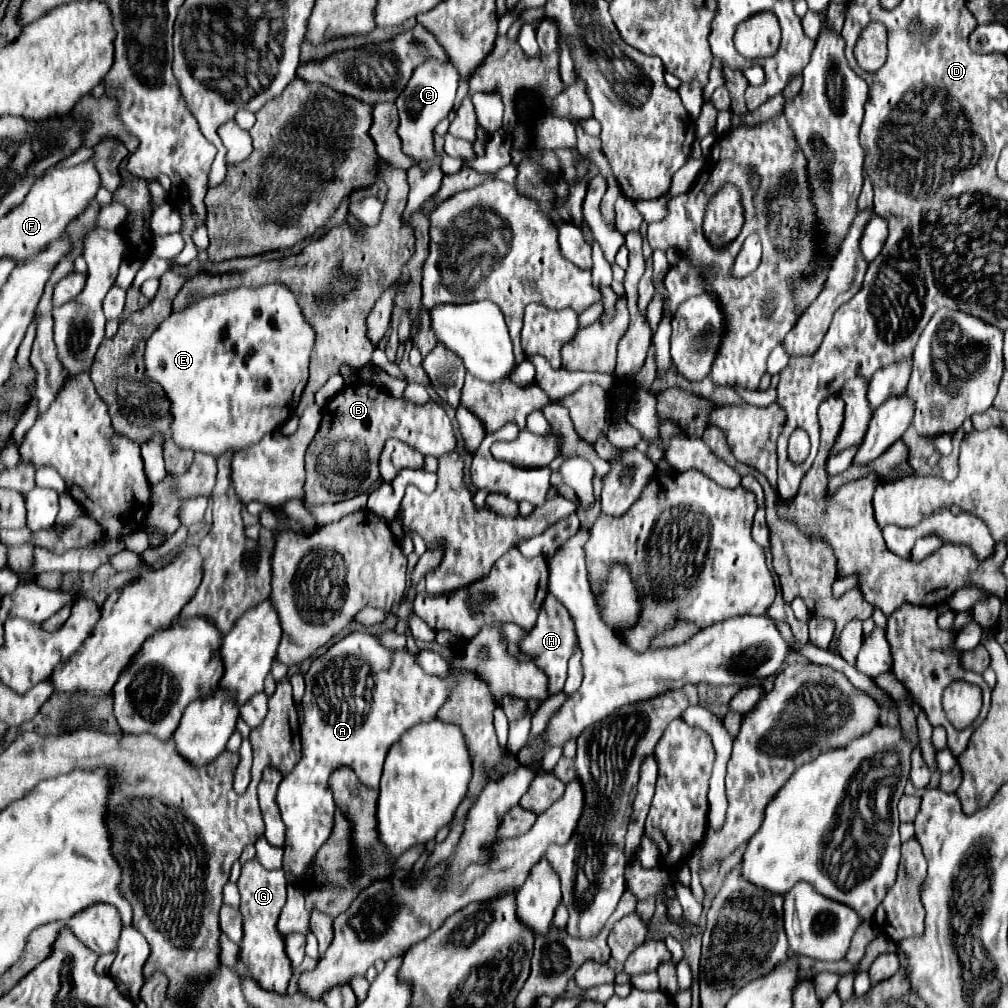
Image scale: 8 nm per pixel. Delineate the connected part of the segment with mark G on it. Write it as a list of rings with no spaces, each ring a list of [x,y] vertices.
[[[250,860],[242,866],[242,874],[238,878],[238,890],[242,896],[240,912],[244,918],[244,936],[240,942],[240,960],[250,970],[250,976],[266,990],[284,994],[292,976],[290,960],[286,960],[284,952],[284,938],[276,930],[276,920],[280,910],[286,904],[286,872],[280,870],[266,870],[258,860]]]

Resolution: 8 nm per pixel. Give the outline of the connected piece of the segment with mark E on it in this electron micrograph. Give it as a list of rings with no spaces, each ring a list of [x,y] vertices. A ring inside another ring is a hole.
[[[276,282],[276,284],[262,284],[258,288],[234,288],[234,290],[226,290],[222,294],[214,294],[214,296],[206,296],[200,298],[196,302],[192,302],[190,306],[186,306],[180,312],[172,312],[154,332],[152,336],[146,340],[146,348],[144,348],[144,366],[146,366],[146,378],[150,378],[152,382],[158,382],[168,400],[170,400],[170,414],[172,414],[172,422],[170,422],[170,436],[174,440],[176,446],[180,448],[190,448],[194,452],[204,452],[204,454],[226,454],[226,452],[238,452],[244,450],[252,444],[258,444],[266,434],[282,428],[286,424],[286,420],[296,412],[296,406],[300,402],[300,396],[308,384],[308,376],[310,376],[310,358],[312,358],[312,350],[316,344],[316,330],[308,324],[308,320],[302,314],[302,308],[296,300],[296,294],[286,288],[286,284]]]

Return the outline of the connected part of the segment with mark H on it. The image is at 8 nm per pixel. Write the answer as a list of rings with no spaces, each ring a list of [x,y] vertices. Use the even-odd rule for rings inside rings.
[[[546,596],[546,600],[542,602],[542,606],[538,610],[538,620],[536,620],[534,628],[520,642],[520,646],[522,646],[524,652],[528,652],[534,658],[538,668],[542,668],[548,674],[550,694],[556,694],[564,688],[566,666],[568,666],[568,658],[572,656],[574,644],[576,644],[576,632],[574,632],[574,622],[572,622],[568,610],[554,596]]]

